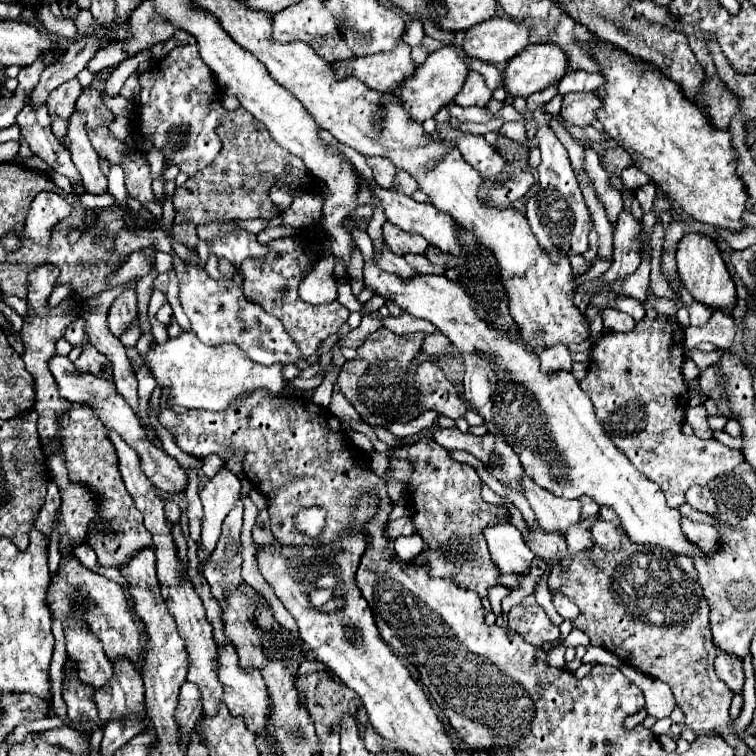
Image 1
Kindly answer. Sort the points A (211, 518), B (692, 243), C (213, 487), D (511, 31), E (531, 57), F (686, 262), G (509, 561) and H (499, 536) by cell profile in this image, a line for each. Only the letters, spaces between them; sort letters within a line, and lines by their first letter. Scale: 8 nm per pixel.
A C
B F
D
E
G H

